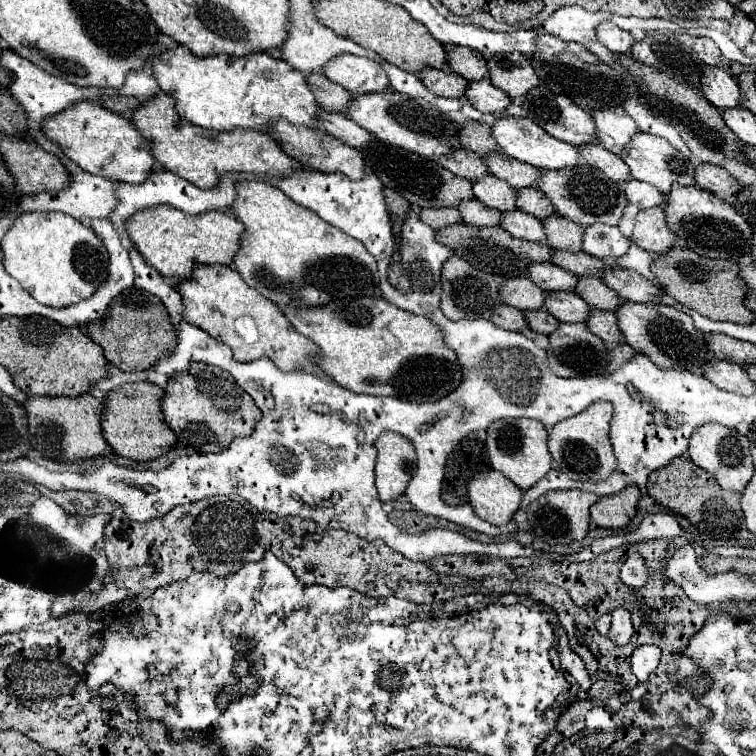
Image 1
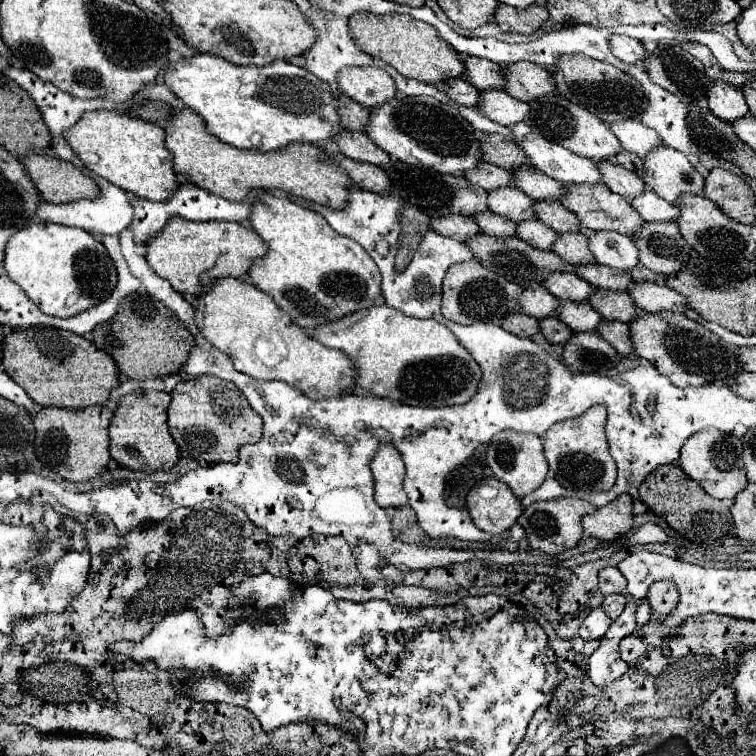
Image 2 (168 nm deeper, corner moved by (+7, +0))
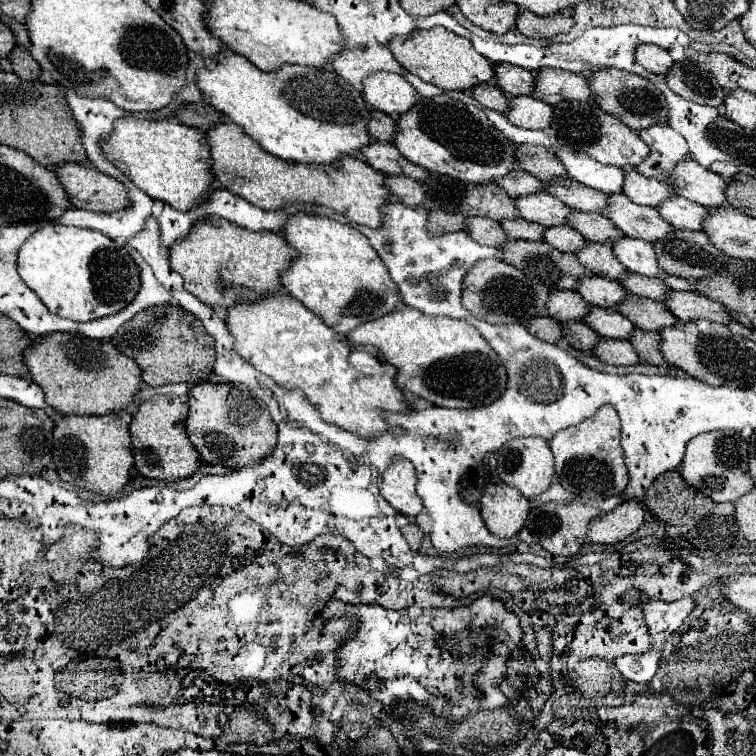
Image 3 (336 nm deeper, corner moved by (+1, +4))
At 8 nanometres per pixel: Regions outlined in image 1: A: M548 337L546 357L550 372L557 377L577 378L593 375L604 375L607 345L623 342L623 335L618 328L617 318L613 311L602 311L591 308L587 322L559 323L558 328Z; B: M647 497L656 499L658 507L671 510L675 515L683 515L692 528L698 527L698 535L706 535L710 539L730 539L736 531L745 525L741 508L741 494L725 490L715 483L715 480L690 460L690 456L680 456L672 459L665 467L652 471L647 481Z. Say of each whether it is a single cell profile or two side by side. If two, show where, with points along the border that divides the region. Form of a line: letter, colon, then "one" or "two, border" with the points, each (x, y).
A: two, border (585, 322), (595, 334), (606, 345)
B: one

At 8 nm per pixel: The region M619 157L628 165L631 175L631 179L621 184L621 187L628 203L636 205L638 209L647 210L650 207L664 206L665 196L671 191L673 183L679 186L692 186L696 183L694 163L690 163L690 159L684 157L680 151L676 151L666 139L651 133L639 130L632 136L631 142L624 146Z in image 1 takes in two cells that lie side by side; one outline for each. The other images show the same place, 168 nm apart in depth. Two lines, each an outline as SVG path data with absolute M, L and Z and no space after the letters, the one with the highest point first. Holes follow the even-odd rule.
M639 130L632 136L631 142L624 146L619 157L628 165L631 178L645 181L645 183L656 187L664 196L671 191L673 183L677 183L679 186L692 186L696 183L694 163L690 163L690 159L684 157L680 151L676 151L666 139L656 137L651 133Z
M631 178L621 184L621 187L624 189L628 203L636 205L638 209L647 210L650 207L664 206L666 202L664 194L645 181Z

